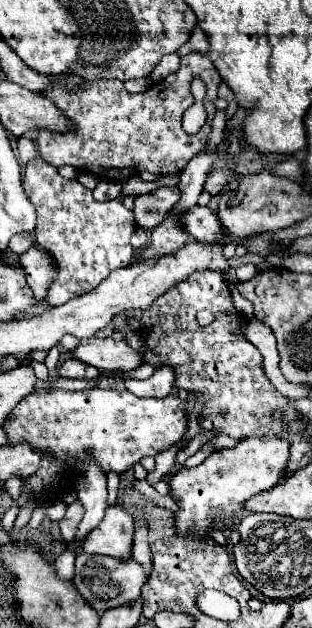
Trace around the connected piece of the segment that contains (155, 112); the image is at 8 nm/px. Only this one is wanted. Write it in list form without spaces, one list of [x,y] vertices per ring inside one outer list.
[[[188,53],[186,57],[182,57],[180,69],[176,73],[168,75],[164,81],[152,85],[144,93],[128,93],[124,89],[124,83],[116,79],[88,81],[84,91],[54,89],[44,93],[56,103],[56,107],[64,111],[64,115],[74,123],[76,129],[64,135],[40,131],[40,157],[54,167],[72,165],[110,181],[124,181],[126,169],[132,169],[134,173],[150,171],[156,175],[180,173],[188,165],[188,161],[204,149],[210,133],[210,123],[206,123],[196,135],[188,135],[180,123],[182,113],[194,103],[194,97],[190,93],[190,83],[194,77],[200,77],[206,83],[206,119],[214,119],[214,101],[218,97],[216,93],[220,77],[212,61],[208,61],[208,57],[200,53]]]

